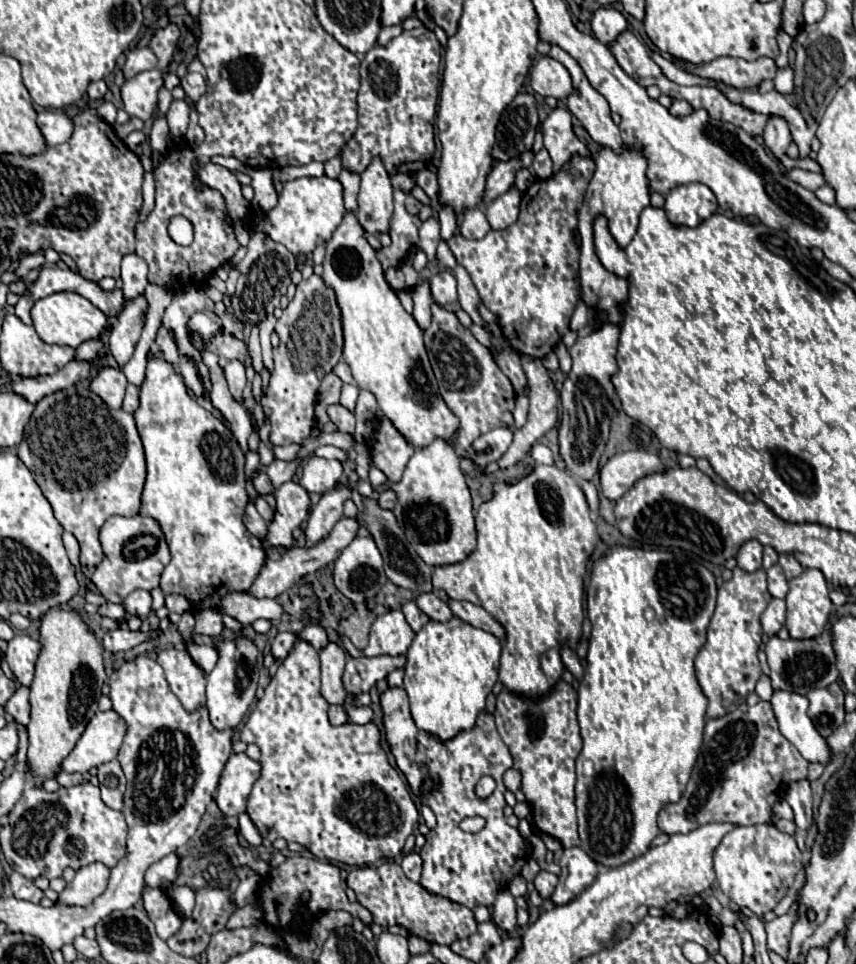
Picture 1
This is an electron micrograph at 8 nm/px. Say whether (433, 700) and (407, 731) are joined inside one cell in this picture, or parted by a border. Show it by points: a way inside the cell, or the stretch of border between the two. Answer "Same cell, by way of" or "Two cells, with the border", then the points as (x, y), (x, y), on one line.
Two cells, with the border (403, 687), (409, 697), (412, 717), (422, 731), (432, 733), (432, 735), (436, 735), (436, 737), (440, 737), (444, 741), (450, 740), (455, 736)

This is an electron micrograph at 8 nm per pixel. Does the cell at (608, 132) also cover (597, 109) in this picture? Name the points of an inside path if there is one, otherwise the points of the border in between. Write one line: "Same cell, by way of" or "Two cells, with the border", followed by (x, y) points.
Same cell, by way of (610, 130)

